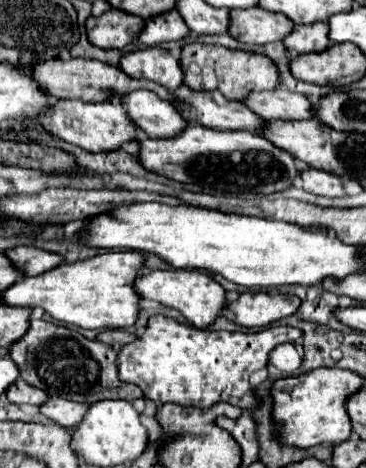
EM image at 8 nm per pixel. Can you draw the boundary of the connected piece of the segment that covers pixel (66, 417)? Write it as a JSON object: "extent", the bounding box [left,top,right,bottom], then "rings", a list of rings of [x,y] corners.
{"extent":[41,397,89,427],"rings":[[[51,397],[45,405],[41,405],[41,413],[45,417],[49,417],[53,423],[63,425],[63,427],[75,427],[79,425],[79,421],[83,421],[83,413],[89,407],[83,403],[75,403],[75,401],[67,401],[61,397]]]}

